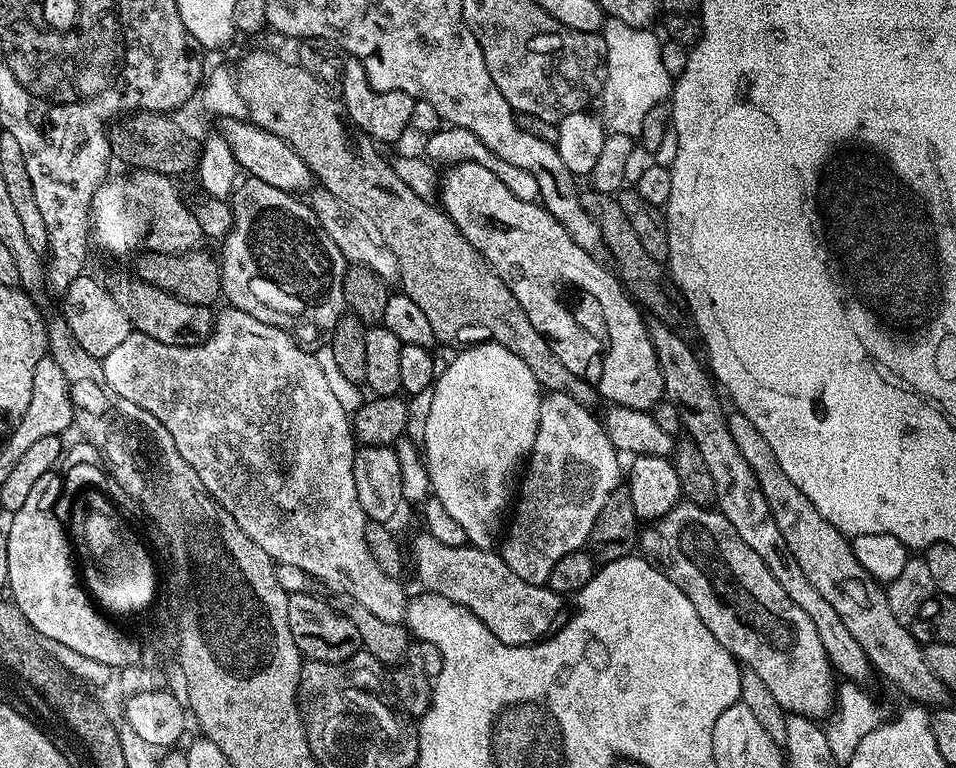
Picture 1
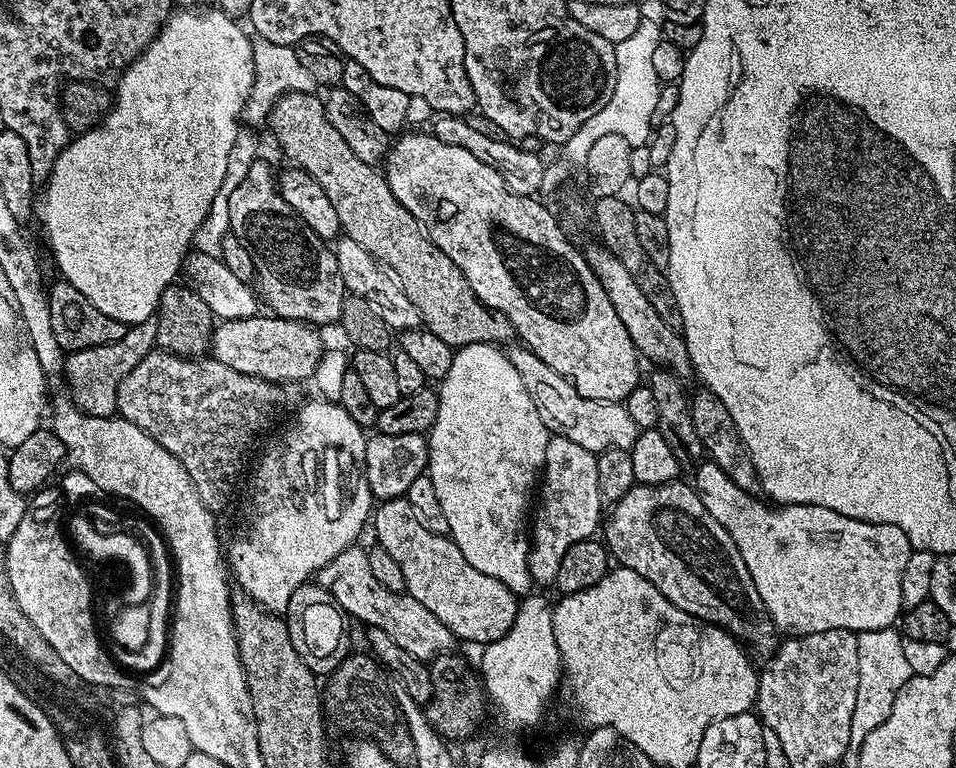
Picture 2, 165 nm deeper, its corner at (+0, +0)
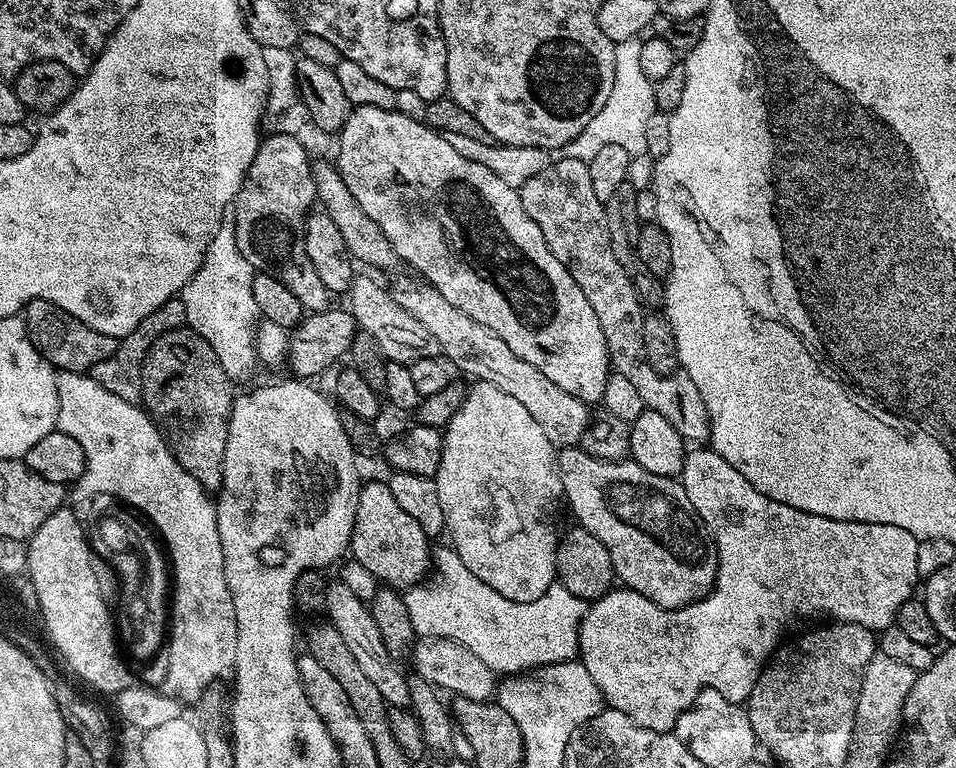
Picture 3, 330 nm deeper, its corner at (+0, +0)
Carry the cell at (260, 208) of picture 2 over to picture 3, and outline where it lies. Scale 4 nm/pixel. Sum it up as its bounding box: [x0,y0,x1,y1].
[234,133,330,314]

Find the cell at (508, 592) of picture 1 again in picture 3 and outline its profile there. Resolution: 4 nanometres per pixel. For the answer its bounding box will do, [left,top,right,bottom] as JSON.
[350,479,434,590]

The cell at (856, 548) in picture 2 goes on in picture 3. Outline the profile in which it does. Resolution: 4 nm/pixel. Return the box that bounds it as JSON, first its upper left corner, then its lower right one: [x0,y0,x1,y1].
[578,446,921,732]

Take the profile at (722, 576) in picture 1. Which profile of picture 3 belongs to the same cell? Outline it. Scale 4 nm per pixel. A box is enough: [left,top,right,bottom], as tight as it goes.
[556,446,720,608]

